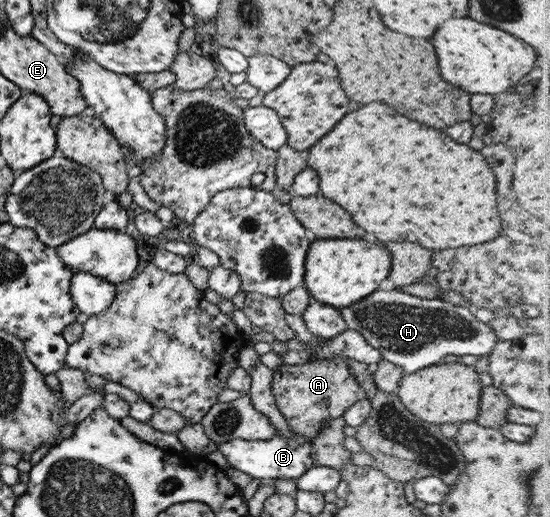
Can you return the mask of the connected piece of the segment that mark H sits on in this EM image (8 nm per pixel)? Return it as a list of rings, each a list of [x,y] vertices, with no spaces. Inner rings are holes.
[[[398,288],[375,289],[369,296],[338,311],[346,329],[359,333],[379,351],[381,359],[392,362],[404,374],[437,364],[440,358],[449,354],[485,357],[498,341],[489,326],[475,317],[473,309],[453,305],[441,298],[420,298]]]

